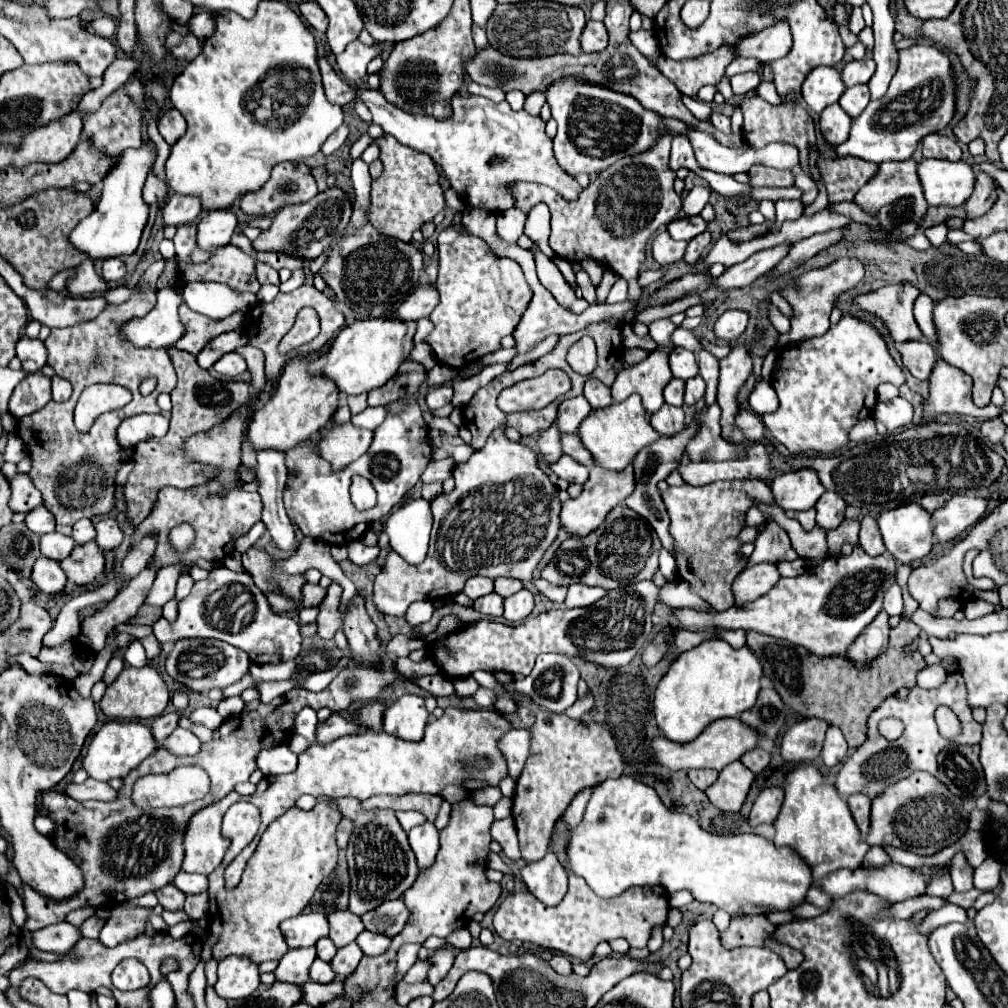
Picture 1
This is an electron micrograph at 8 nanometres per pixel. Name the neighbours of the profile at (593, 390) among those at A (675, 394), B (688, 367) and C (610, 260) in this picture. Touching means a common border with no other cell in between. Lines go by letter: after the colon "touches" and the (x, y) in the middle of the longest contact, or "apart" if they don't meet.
A: apart
B: apart
C: apart

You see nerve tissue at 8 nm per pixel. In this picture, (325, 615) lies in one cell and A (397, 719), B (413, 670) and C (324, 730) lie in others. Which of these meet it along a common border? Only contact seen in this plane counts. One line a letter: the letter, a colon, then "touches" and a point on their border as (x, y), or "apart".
A: apart
B: apart
C: apart

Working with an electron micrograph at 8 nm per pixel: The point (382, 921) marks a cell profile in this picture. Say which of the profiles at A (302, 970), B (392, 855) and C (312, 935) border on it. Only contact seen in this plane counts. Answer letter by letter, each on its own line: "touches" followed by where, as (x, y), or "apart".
A: apart
B: touches (380, 905)
C: apart

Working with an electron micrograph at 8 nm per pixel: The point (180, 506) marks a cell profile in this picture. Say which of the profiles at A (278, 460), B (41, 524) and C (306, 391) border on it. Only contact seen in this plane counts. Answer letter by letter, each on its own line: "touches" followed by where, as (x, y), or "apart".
A: touches (262, 507)
B: apart
C: touches (246, 424)

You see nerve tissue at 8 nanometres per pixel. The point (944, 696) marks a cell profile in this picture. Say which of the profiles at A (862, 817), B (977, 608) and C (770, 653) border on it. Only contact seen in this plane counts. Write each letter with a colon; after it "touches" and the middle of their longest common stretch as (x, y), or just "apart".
A: touches (859, 793)
B: apart
C: touches (867, 721)

